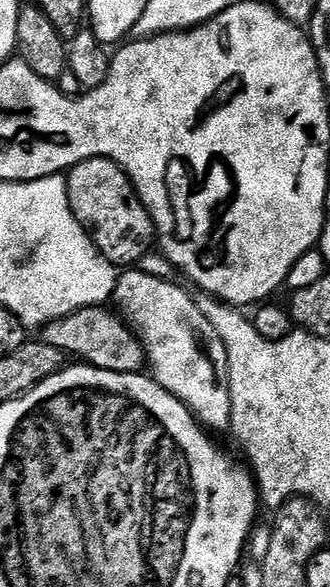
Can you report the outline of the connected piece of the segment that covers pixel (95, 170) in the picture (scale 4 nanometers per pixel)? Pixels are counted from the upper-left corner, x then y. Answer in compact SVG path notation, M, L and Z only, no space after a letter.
M107 158L84 160L68 169L65 185L75 218L110 264L133 266L150 251L149 240L151 244L155 229L149 219L149 211L141 204L133 191L133 184L118 164Z

